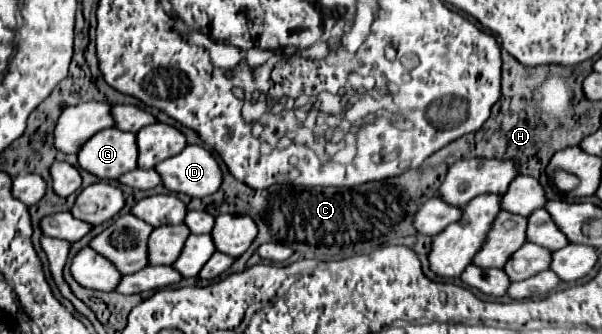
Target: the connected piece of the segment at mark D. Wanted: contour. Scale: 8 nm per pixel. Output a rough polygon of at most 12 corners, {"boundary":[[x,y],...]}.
{"boundary":[[187,146],[155,170],[169,192],[205,198],[221,186],[219,164]]}

